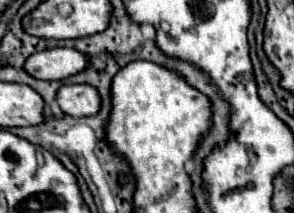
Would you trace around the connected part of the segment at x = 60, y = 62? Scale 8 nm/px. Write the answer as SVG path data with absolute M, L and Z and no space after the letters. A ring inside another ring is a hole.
M50 48L26 60L26 72L40 80L64 80L90 66L90 56L76 48Z

